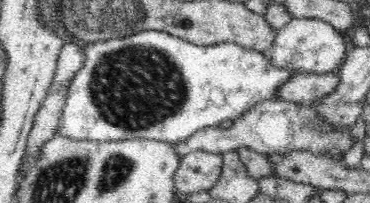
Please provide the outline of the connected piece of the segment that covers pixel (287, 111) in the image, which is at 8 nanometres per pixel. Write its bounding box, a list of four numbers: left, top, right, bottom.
[175,98,354,161]

